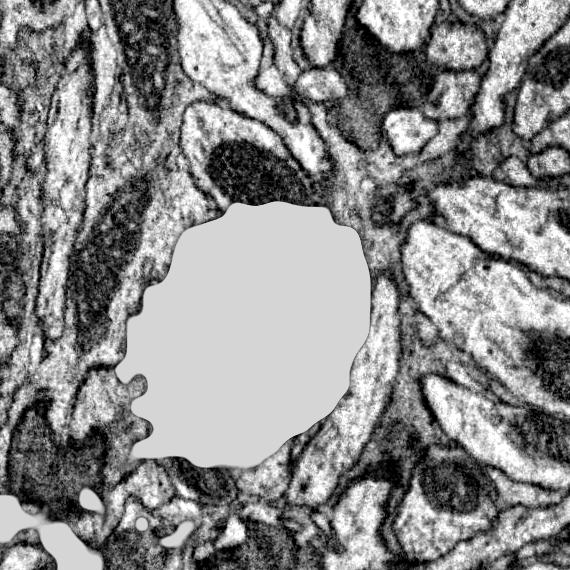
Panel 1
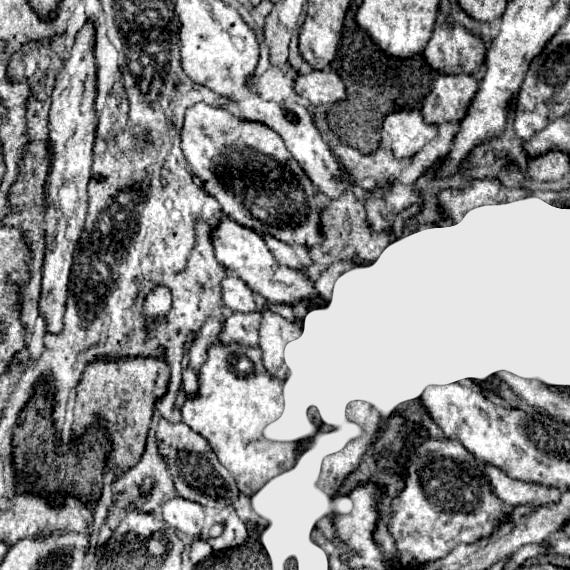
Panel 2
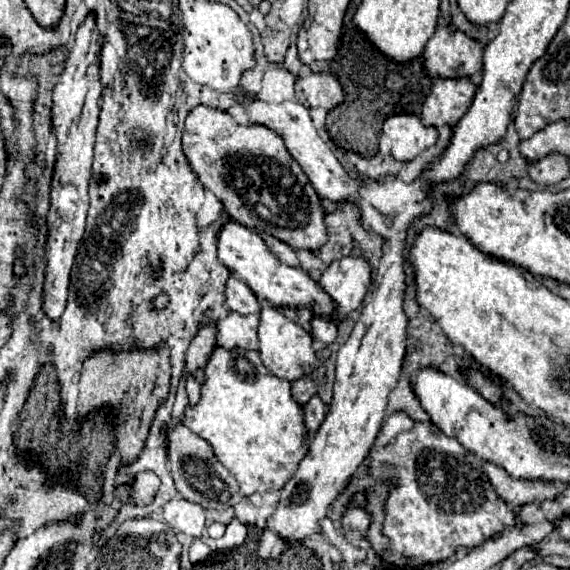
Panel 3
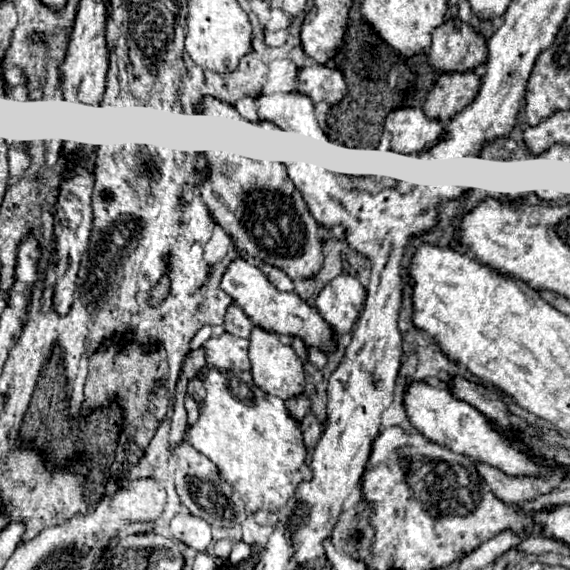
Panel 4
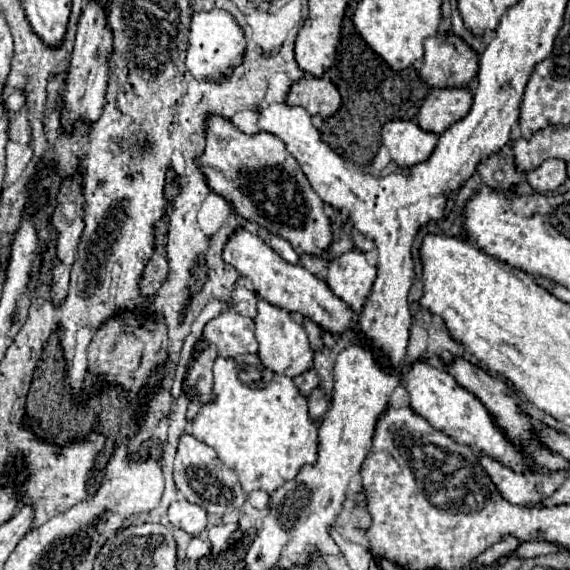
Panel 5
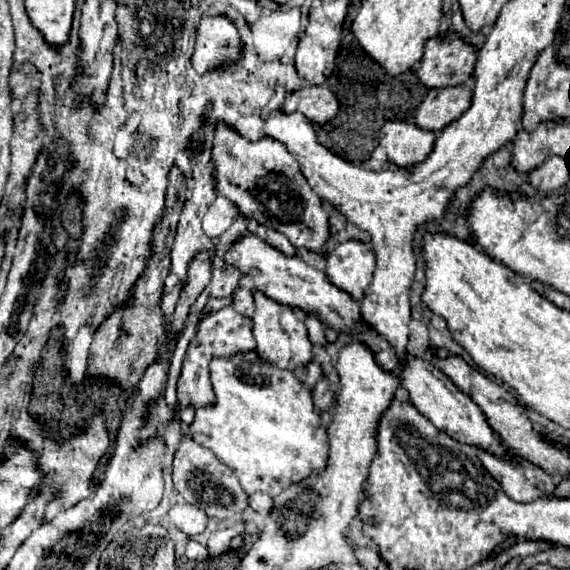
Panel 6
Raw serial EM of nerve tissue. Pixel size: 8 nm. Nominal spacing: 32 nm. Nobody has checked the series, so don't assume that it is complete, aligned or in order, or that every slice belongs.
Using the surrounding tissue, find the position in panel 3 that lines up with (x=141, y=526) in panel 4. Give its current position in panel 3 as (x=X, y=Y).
(x=138, y=514)

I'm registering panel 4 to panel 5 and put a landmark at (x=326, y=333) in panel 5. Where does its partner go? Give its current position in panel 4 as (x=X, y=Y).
(x=317, y=356)

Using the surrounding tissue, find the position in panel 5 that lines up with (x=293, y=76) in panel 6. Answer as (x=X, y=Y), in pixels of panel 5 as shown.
(x=292, y=70)

